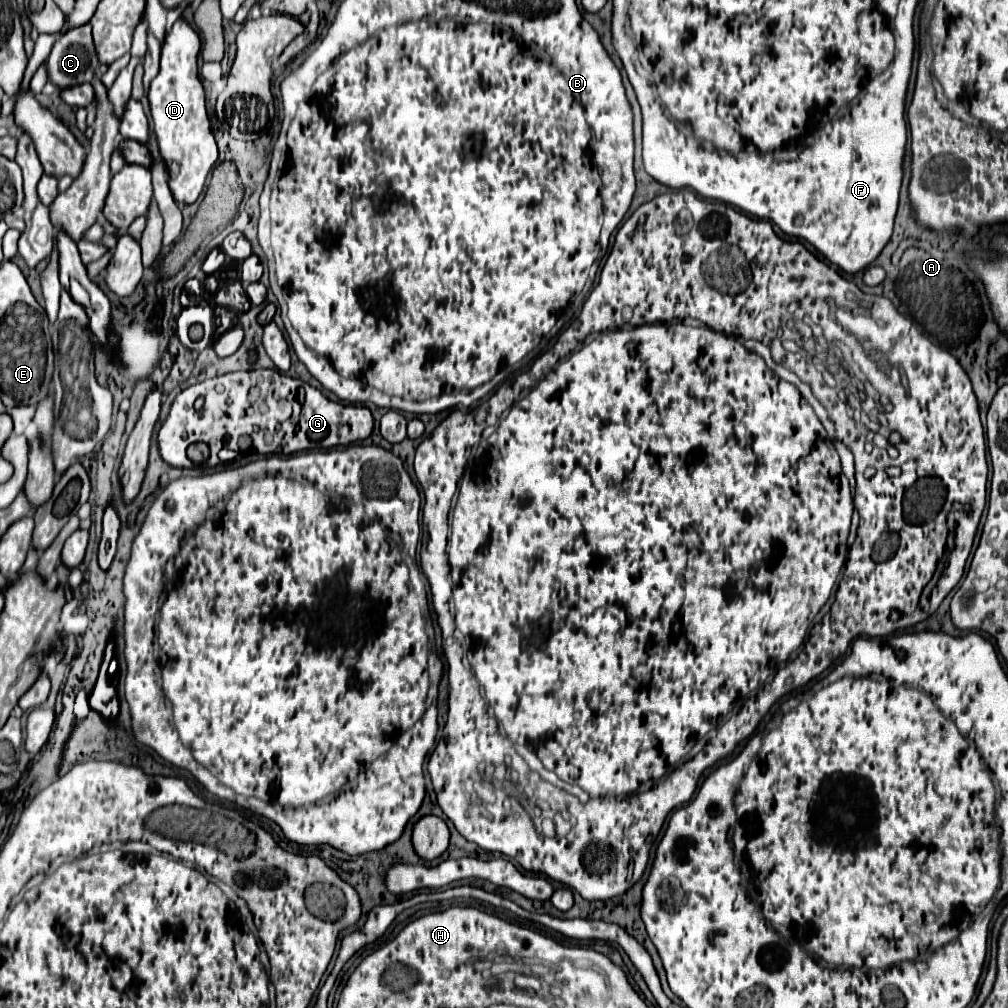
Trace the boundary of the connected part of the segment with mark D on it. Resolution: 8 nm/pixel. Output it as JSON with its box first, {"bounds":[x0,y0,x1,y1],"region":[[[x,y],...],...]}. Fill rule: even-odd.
{"bounds":[147,16,218,202],"region":[[[180,16],[174,26],[166,32],[162,44],[162,58],[160,58],[160,72],[150,82],[147,98],[150,100],[150,116],[154,134],[160,146],[160,154],[166,164],[168,184],[178,202],[194,202],[206,182],[208,172],[212,170],[218,148],[216,140],[210,130],[210,120],[206,112],[206,96],[204,86],[200,80],[198,70],[198,56],[200,56],[202,40],[198,32]]]}

